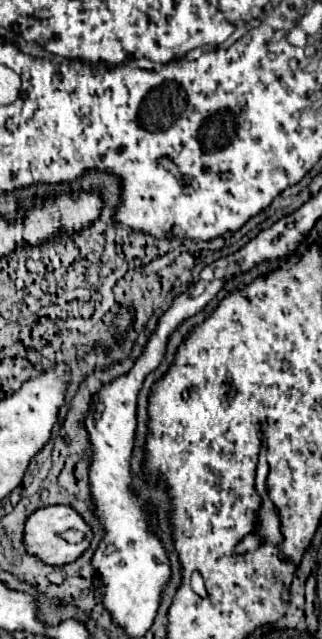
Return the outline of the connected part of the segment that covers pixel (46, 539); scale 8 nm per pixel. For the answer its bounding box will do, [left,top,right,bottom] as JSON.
[24,506,92,566]

